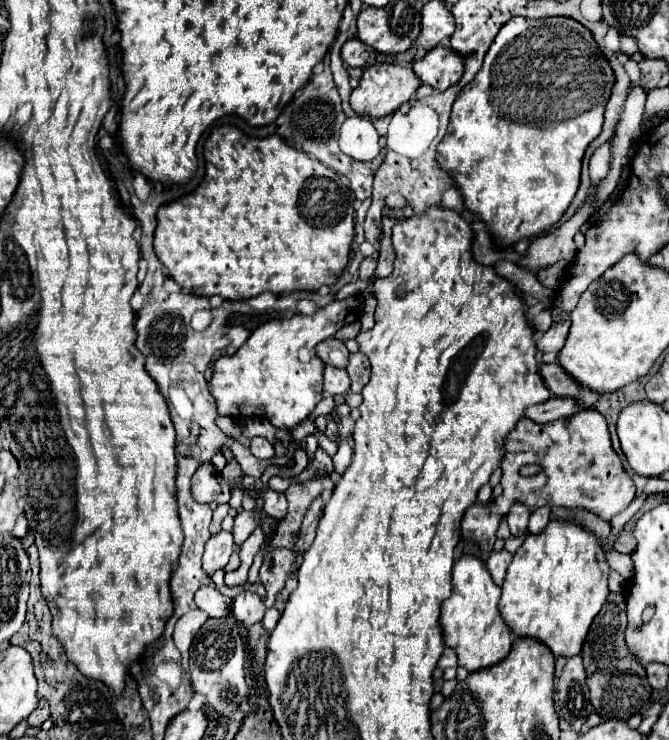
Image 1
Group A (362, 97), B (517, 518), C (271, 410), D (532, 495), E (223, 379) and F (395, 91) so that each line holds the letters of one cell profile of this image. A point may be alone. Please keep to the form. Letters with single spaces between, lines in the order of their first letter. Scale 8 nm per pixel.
A F
B
C E
D

